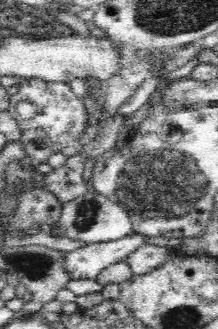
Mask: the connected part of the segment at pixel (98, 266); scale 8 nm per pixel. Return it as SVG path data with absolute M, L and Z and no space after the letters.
M132 232L120 240L88 244L70 252L64 252L62 258L67 282L94 280L106 268L121 262L139 246L148 244L146 240L148 237Z

